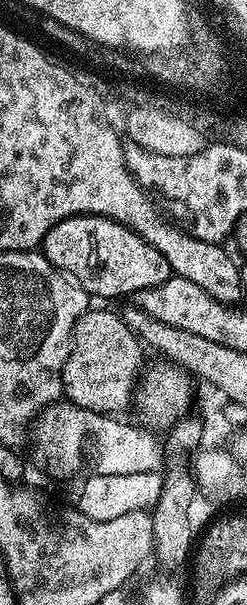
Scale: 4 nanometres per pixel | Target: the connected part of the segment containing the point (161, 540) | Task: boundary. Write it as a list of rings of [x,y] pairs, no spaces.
[[[173,471],[164,476],[162,491],[153,507],[154,556],[163,563],[183,563],[190,558],[193,546],[200,533],[214,518],[214,504],[200,492],[194,476],[190,473]]]

